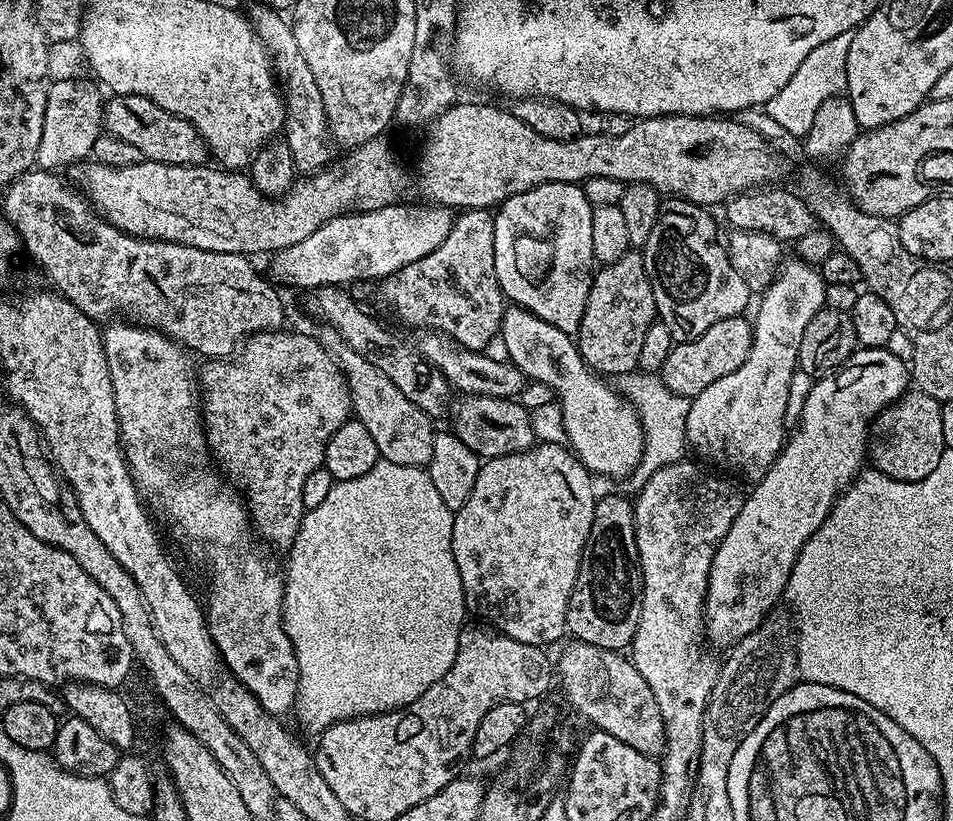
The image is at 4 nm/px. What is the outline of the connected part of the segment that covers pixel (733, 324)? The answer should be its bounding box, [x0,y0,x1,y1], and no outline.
[659,315,752,397]

